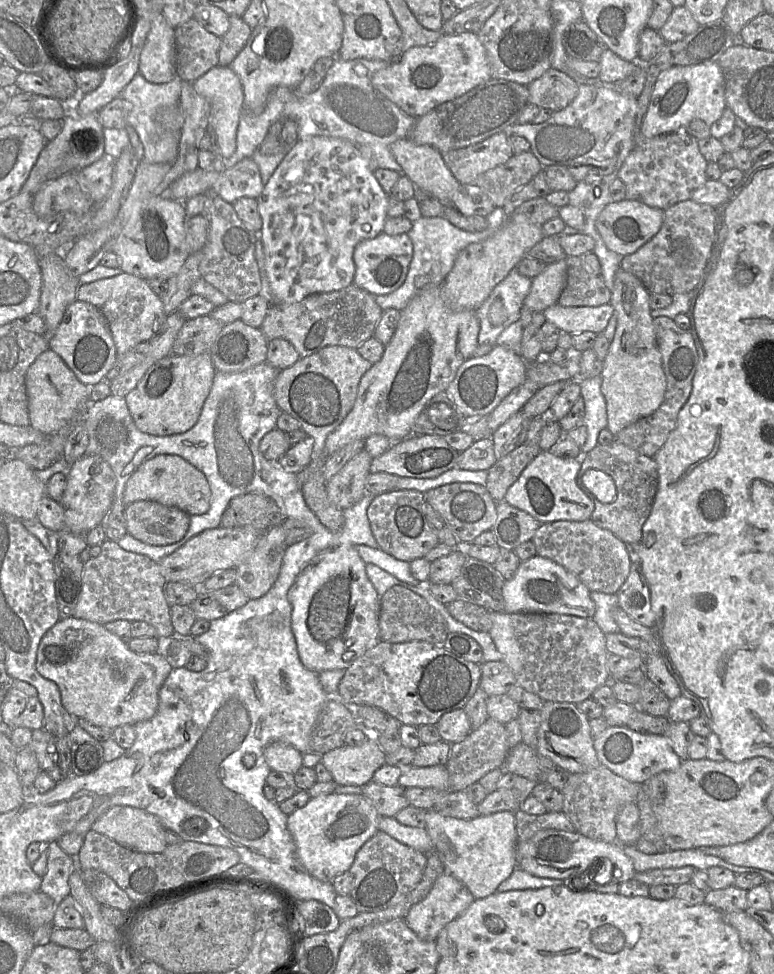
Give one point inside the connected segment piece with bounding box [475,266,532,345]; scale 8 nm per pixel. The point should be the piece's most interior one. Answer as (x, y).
(502, 307)

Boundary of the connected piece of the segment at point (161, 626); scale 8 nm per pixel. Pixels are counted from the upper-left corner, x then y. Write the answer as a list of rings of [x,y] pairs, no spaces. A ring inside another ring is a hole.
[[[108,539],[100,549],[96,558],[84,564],[82,589],[73,617],[101,625],[115,620],[143,621],[155,628],[158,638],[173,636],[170,606],[164,596],[166,580],[158,563],[145,555],[126,551]]]

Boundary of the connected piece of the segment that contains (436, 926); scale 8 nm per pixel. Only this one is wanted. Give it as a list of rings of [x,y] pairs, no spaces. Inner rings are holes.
[[[444,872],[435,880],[425,898],[409,909],[404,920],[420,939],[435,941],[441,930],[474,900],[464,883]]]

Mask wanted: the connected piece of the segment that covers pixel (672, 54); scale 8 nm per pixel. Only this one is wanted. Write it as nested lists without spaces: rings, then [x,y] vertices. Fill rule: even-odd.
[[[722,19],[705,25],[700,25],[693,33],[687,35],[682,40],[666,43],[658,56],[646,64],[645,85],[641,94],[637,98],[636,128],[640,130],[642,120],[647,112],[652,90],[661,72],[673,66],[689,66],[704,62],[717,62],[727,49],[739,43],[741,43],[740,34],[739,36],[735,35]]]

